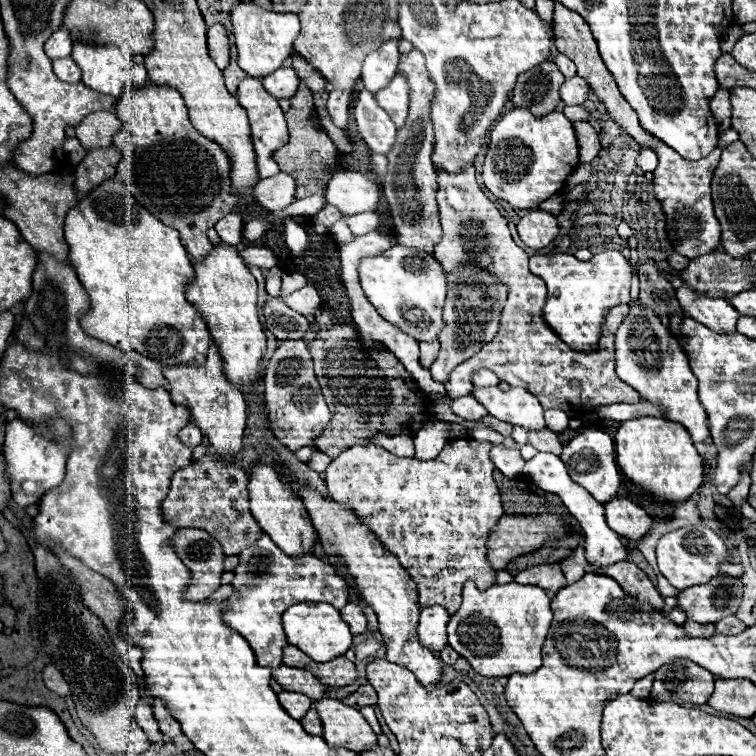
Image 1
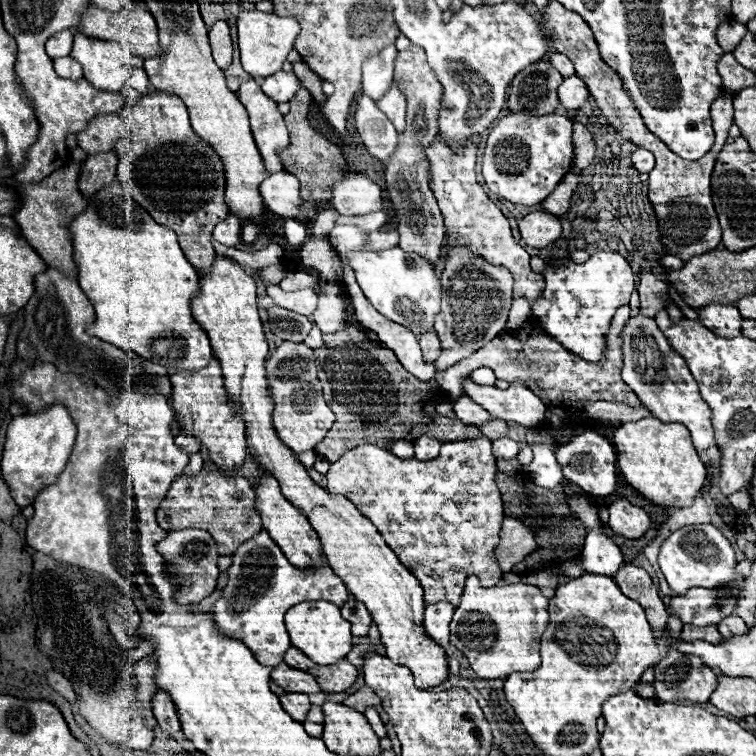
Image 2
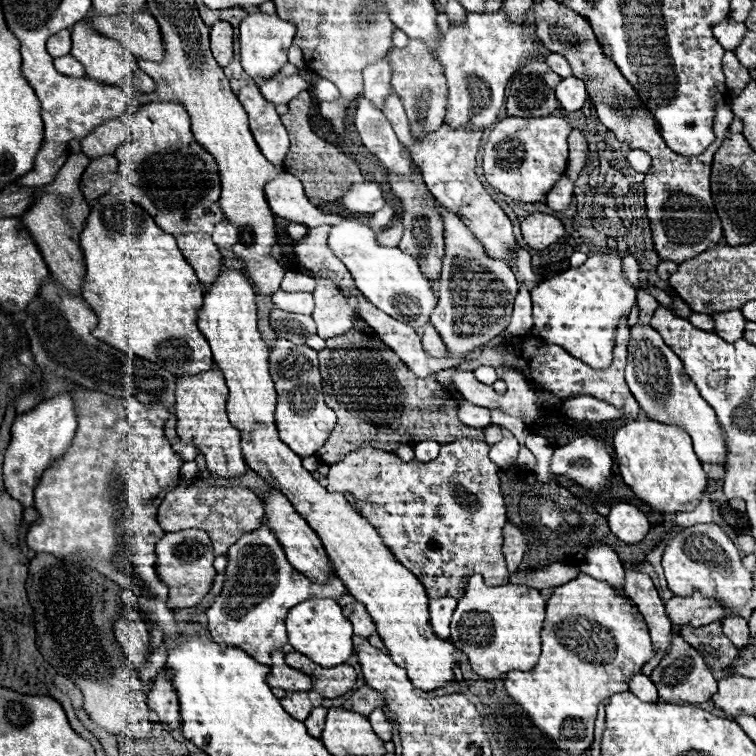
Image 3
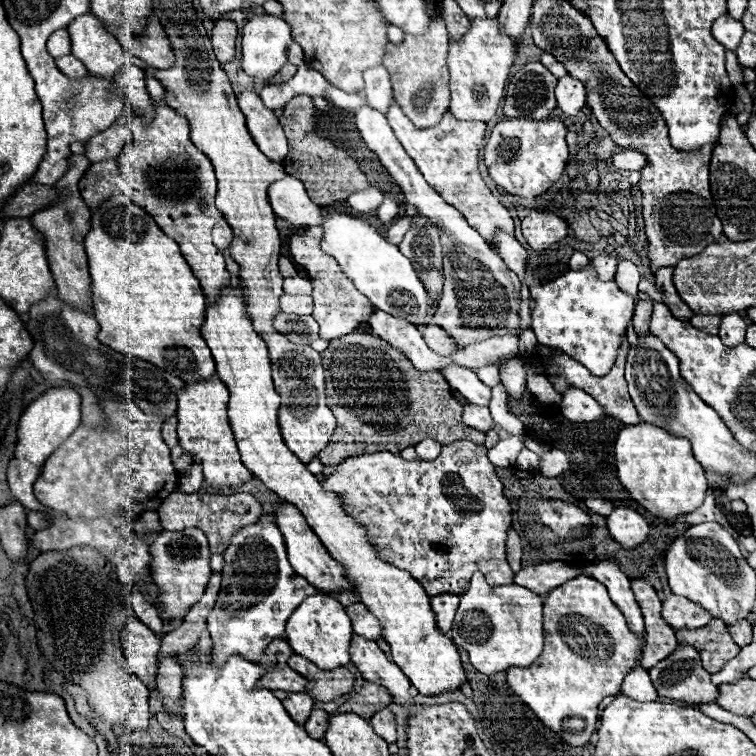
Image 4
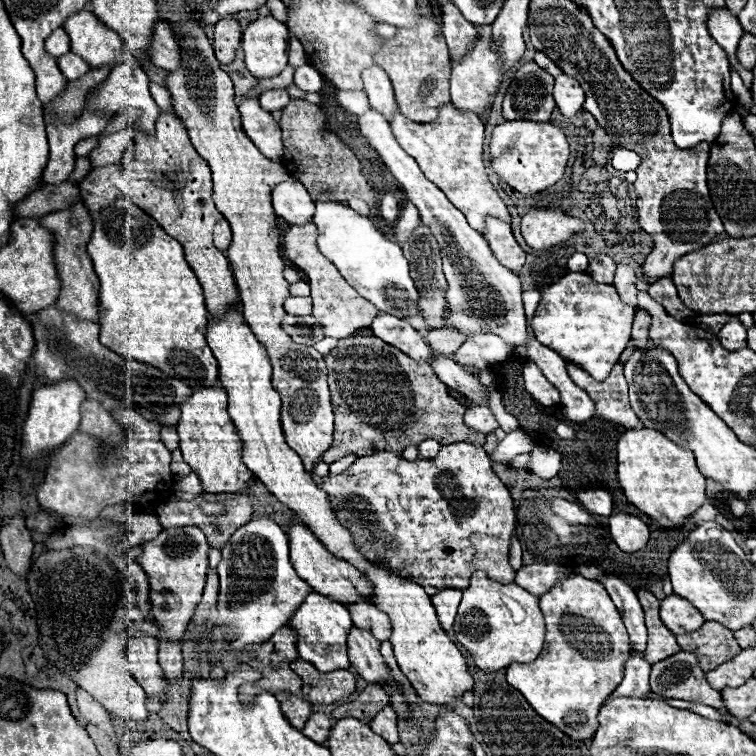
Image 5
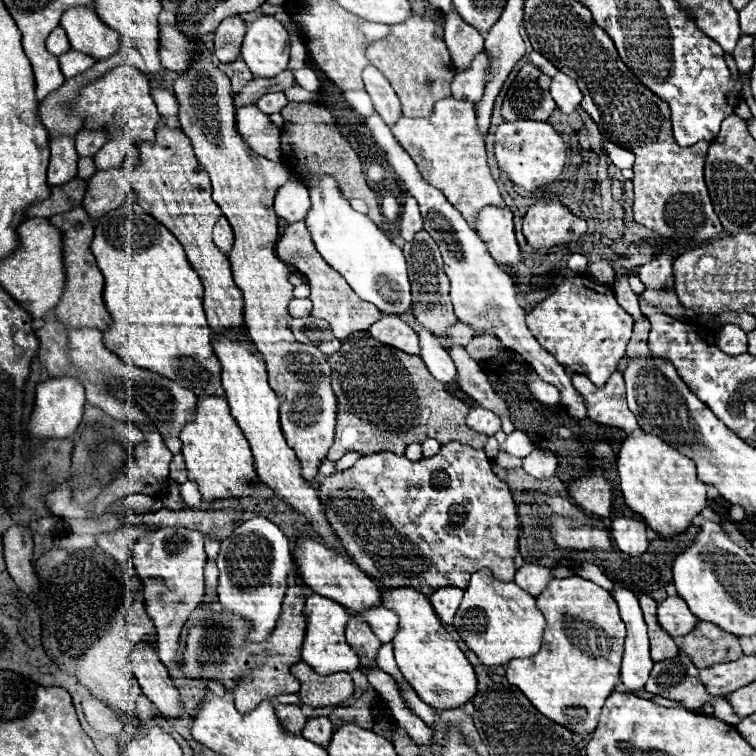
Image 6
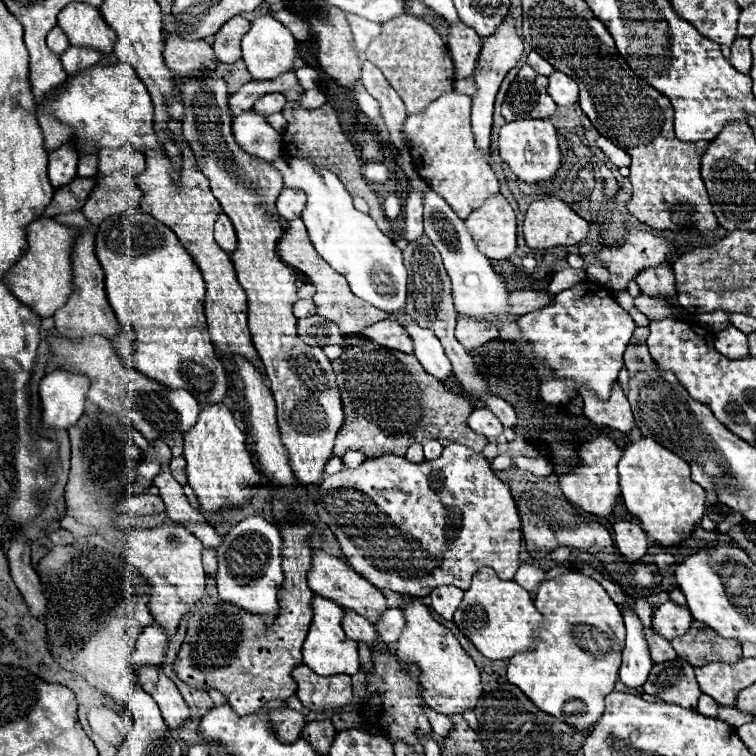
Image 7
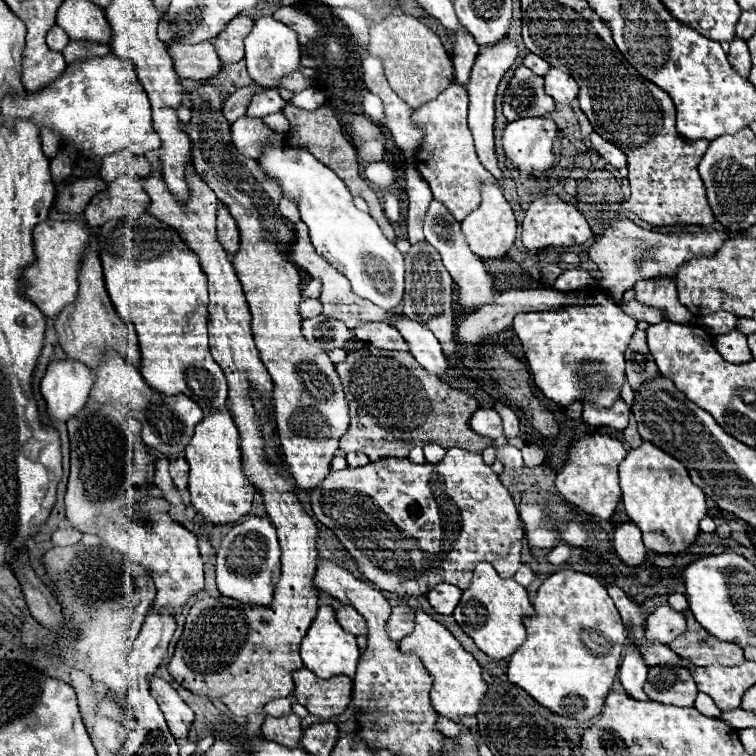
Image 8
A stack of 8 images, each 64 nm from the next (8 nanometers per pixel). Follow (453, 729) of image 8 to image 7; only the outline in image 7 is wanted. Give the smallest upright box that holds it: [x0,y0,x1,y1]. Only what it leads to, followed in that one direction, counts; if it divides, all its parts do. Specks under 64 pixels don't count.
[426,708,454,736]

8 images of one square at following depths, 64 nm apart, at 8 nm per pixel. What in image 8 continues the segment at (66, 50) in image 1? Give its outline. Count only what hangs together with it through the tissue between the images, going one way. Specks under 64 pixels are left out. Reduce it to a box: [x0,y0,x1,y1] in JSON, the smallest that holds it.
[46,26,70,52]

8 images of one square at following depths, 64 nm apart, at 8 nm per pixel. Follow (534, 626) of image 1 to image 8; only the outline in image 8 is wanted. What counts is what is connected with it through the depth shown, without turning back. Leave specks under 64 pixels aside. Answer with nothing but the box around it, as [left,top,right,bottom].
[454,562,536,660]

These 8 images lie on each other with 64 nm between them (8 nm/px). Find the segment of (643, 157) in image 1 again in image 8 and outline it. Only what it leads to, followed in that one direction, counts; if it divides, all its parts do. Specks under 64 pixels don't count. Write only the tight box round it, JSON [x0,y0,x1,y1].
[590,134,626,168]

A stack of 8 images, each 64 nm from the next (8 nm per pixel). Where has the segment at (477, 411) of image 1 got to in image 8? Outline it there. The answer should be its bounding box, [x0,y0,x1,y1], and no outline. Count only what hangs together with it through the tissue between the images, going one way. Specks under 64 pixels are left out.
[470,408,502,440]

